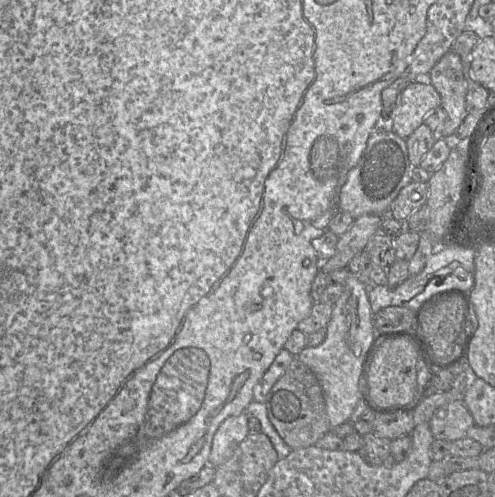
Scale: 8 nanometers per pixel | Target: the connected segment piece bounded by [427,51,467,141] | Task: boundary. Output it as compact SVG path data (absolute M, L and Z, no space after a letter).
M448 51L431 69L427 76L441 98L441 108L446 112L446 120L438 138L453 138L466 116L467 82L461 57Z

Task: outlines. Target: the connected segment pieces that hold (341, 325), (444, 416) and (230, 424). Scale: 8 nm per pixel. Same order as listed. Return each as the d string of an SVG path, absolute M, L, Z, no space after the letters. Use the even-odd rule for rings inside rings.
M349 273L344 290L338 300L333 304L331 319L325 328L325 340L316 347L306 346L298 356L298 361L307 366L319 380L323 389L326 413L331 429L347 422L358 401L361 398L361 383L363 367L372 348L375 337L378 334L373 325L373 313L368 298L368 287L354 274Z
M455 400L439 407L429 421L434 439L448 442L466 437L474 420L463 400Z
M247 413L226 418L218 427L212 441L208 465L218 467L226 462L249 434Z

